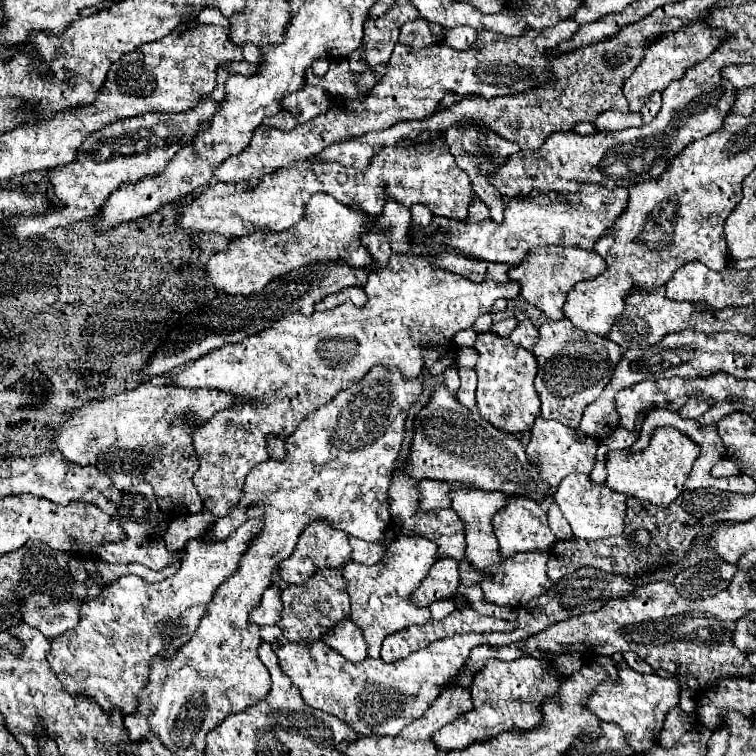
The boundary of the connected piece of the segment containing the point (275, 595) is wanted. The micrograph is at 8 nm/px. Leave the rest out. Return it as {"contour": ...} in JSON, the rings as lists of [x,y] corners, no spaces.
{"contour":[[[270,585],[264,595],[260,605],[252,611],[250,615],[250,623],[258,625],[258,627],[266,627],[266,625],[276,625],[280,621],[280,613],[282,613],[282,599],[280,599],[280,589]]]}

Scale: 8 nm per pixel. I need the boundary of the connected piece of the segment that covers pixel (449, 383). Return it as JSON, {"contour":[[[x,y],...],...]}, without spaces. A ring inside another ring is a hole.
{"contour":[[[450,367],[450,369],[446,369],[446,373],[444,373],[444,379],[446,379],[446,387],[448,387],[448,389],[450,389],[450,393],[456,397],[456,391],[458,391],[458,385],[460,385],[458,369],[456,369],[456,367]]]}

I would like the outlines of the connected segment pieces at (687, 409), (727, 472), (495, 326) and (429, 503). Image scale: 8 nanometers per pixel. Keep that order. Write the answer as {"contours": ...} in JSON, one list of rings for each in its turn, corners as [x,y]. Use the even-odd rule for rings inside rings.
{"contours":[[[[688,399],[688,403],[678,411],[686,419],[696,419],[700,417],[706,409],[710,409],[714,403],[712,401],[698,401],[698,399]]],[[[722,459],[714,465],[712,469],[714,477],[730,477],[730,475],[740,475],[740,469],[730,461],[730,459]]],[[[508,318],[503,321],[492,323],[490,331],[496,333],[500,337],[508,337],[511,332],[518,325],[518,320],[515,318]]],[[[422,479],[418,483],[420,487],[420,509],[450,509],[452,501],[448,493],[456,489],[460,483],[448,483],[448,481],[434,481],[434,479]]]]}

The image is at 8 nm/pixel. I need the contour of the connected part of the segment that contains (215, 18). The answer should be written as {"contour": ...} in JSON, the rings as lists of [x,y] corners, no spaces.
{"contour":[[[206,7],[200,11],[198,15],[200,23],[208,23],[208,25],[222,25],[222,27],[230,27],[230,21],[226,17],[222,17],[222,13],[218,13],[218,9]]]}

